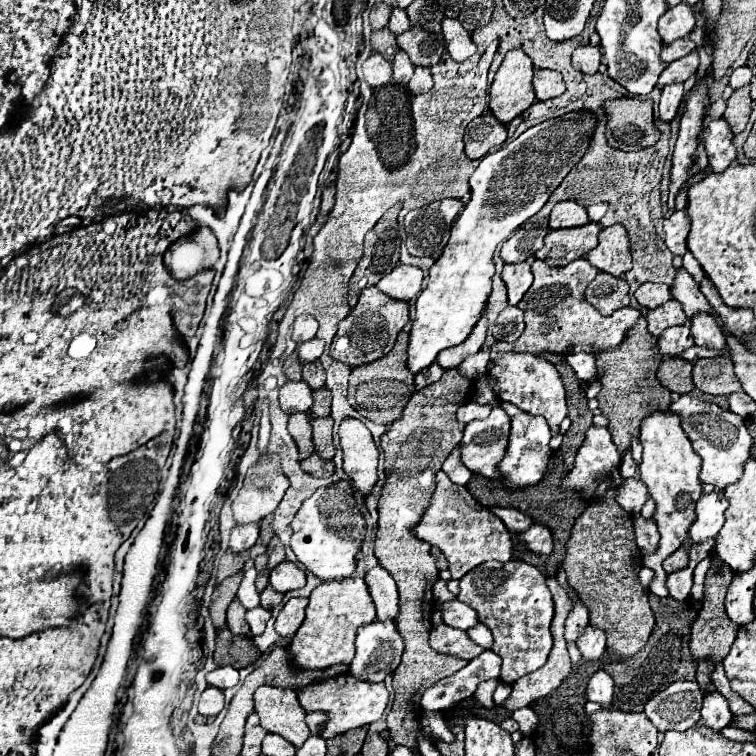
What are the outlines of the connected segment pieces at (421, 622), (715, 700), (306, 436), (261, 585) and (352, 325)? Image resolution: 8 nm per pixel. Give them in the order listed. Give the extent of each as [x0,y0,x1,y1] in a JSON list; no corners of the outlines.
[[375,370,473,750],[699,692,733,732],[287,414,315,460],[255,556,269,592],[329,286,409,366]]

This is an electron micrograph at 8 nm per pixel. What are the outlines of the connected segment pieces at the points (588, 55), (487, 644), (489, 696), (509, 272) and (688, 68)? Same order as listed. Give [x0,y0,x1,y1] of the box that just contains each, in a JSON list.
[[573,44,601,74],[467,622,493,649],[473,679,497,709],[501,260,533,306],[659,50,699,86]]

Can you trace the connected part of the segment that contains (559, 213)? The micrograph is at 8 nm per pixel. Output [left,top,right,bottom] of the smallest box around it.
[549,200,589,230]

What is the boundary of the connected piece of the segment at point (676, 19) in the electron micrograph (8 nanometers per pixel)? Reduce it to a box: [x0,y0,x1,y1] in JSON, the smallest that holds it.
[659,2,697,44]

